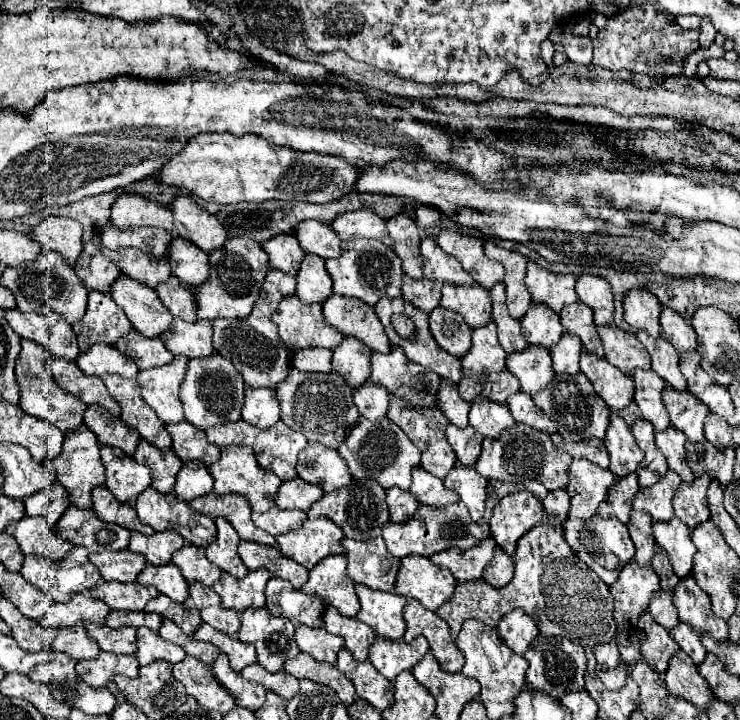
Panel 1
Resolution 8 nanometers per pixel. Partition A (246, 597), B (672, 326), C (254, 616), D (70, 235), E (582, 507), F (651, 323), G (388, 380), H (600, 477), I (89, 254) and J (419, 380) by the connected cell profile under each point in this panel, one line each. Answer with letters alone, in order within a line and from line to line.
A
B
C
D
E H
F
G J
I

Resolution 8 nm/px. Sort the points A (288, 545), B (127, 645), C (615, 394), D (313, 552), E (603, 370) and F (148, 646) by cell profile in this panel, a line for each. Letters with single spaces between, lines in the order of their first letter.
A D
B
C E
F

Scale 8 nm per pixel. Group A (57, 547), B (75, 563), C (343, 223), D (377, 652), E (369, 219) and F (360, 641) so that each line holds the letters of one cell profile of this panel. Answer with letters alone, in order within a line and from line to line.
A
B
C E
D
F

